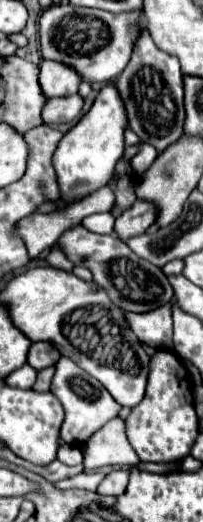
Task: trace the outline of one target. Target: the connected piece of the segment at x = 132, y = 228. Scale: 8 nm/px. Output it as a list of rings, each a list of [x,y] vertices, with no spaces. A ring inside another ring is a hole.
[[[135,201],[135,205],[127,211],[123,211],[115,219],[115,233],[121,241],[127,241],[135,235],[143,235],[153,223],[155,223],[155,205],[145,201]]]

